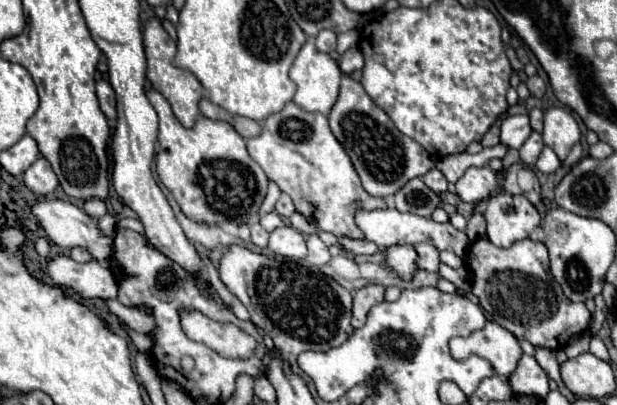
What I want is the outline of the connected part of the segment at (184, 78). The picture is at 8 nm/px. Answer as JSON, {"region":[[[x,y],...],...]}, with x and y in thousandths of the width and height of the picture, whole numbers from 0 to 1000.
{"region":[[[253,42],[240,47],[240,57],[233,62],[233,121],[237,121],[237,146],[240,146],[240,165],[237,165],[240,200],[246,205],[246,215],[253,225],[259,225],[272,244],[272,254],[282,274],[282,289],[298,314],[311,314],[314,299],[324,289],[321,249],[331,240],[331,220],[327,220],[324,200],[308,175],[288,170],[285,160],[279,160],[279,146],[285,136],[285,106],[276,96],[276,86],[263,67],[259,47],[253,47]]]}

